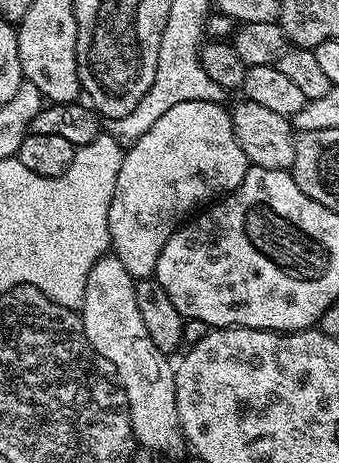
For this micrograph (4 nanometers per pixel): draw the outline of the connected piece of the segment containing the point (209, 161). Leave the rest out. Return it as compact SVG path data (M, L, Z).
M216 101L176 103L176 107L164 111L164 115L160 115L160 119L123 152L120 175L116 175L116 191L112 191L108 207L108 231L113 256L124 263L128 275L135 279L154 277L164 243L168 243L170 236L195 210L240 187L248 162L234 134L231 110L226 107Z

